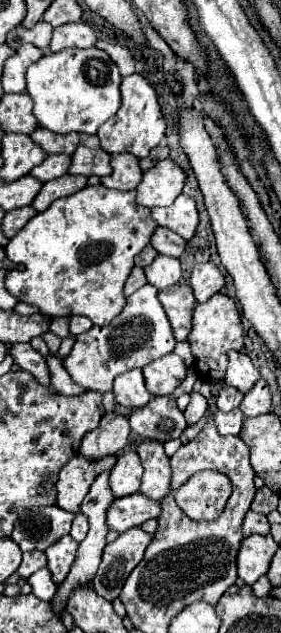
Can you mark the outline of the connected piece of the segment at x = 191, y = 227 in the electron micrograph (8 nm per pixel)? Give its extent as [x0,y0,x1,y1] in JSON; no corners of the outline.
[151,195,199,241]

